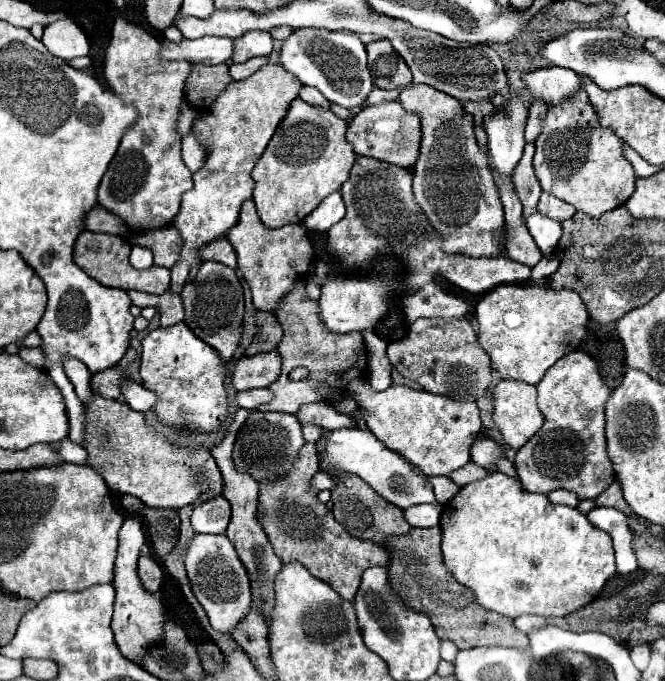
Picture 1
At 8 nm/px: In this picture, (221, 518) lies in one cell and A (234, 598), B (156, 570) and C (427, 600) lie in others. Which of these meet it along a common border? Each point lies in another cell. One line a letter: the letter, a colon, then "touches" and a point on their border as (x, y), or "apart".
A: touches (209, 533)
B: apart
C: apart

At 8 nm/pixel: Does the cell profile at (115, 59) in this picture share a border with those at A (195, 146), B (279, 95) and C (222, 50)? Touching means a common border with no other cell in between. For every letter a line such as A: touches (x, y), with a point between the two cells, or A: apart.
A: touches (182, 157)
B: touches (181, 198)
C: touches (171, 59)

